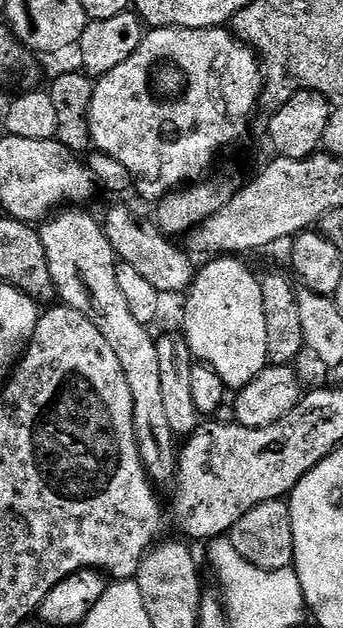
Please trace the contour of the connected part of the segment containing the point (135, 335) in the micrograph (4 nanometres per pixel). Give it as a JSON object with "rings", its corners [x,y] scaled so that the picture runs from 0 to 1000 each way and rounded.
{"rings":[[[178,334],[117,358],[125,404],[137,404],[137,430],[155,444],[166,478],[192,490],[230,494],[230,500],[242,500],[242,506],[254,506],[265,519],[312,538],[335,570],[347,570],[359,602],[370,602],[370,615],[382,621],[399,709],[423,752],[449,772],[501,772],[516,756],[522,707],[481,662],[458,543],[449,530],[434,530],[443,527],[394,508],[370,489],[341,441],[347,416],[297,352],[248,336],[259,334]]]}

